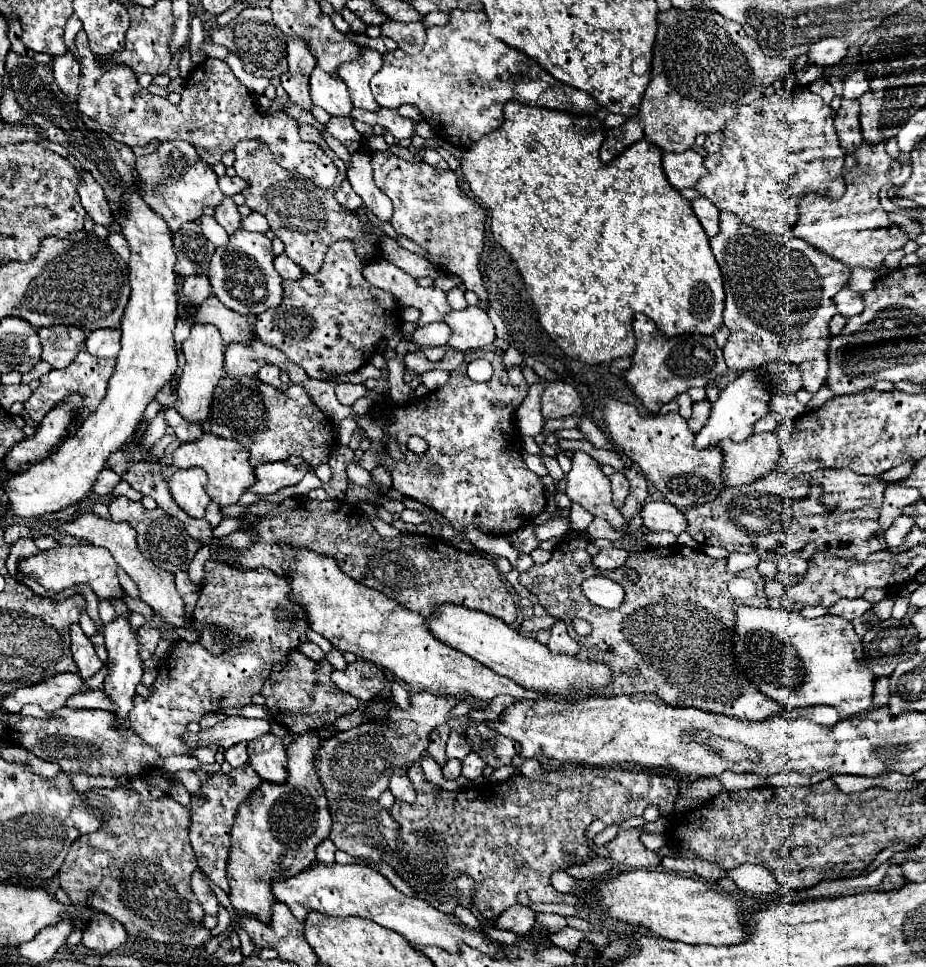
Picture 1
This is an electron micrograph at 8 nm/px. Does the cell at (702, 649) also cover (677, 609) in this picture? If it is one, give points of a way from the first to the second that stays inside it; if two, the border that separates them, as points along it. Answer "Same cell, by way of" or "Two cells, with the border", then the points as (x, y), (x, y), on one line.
Same cell, by way of (682, 634)

